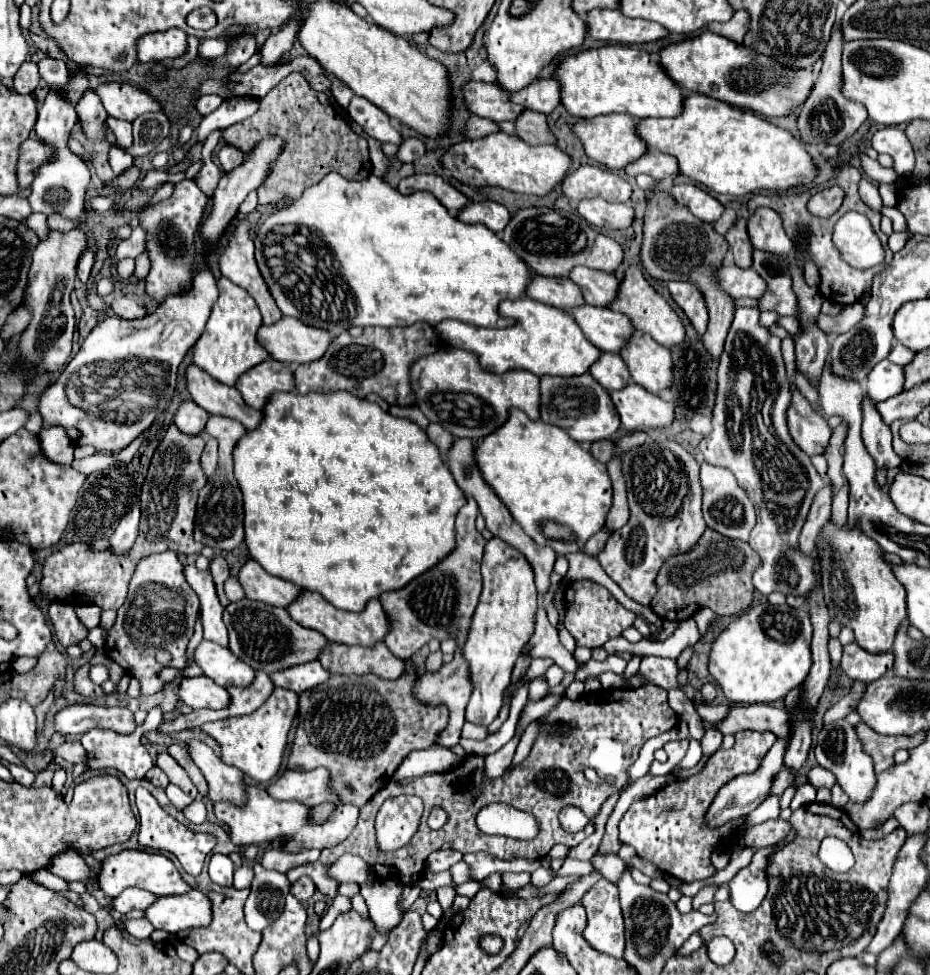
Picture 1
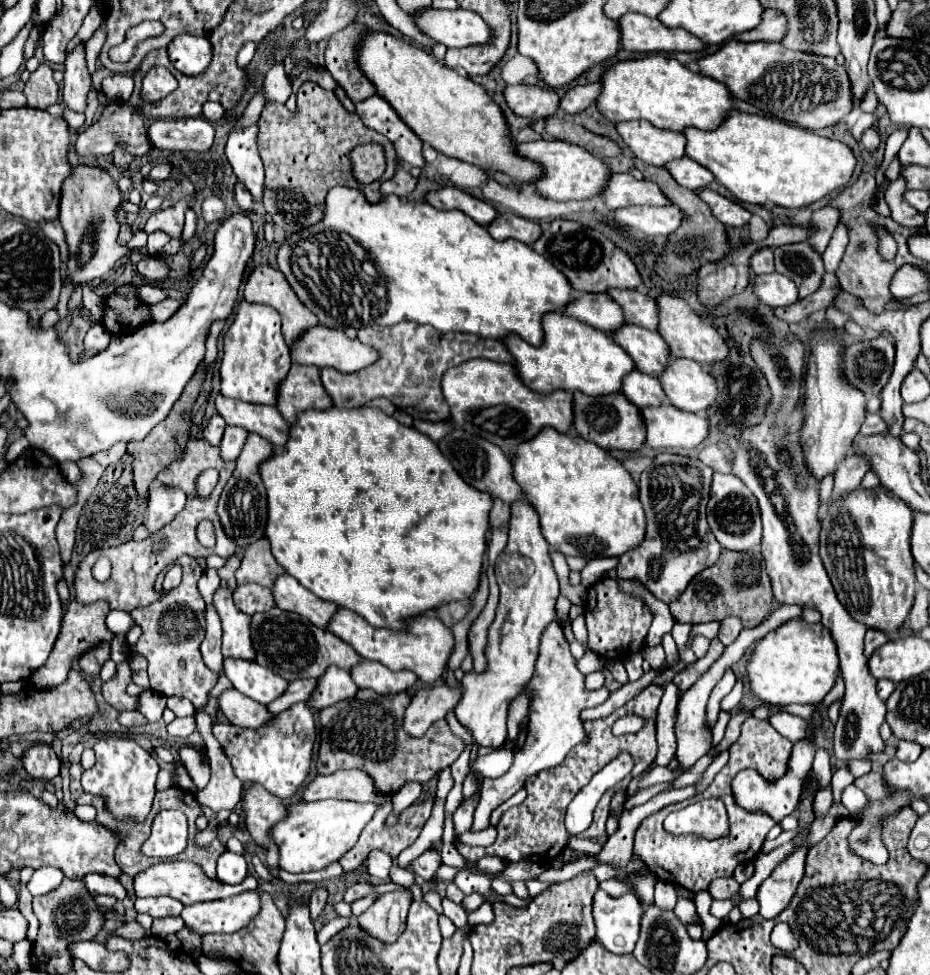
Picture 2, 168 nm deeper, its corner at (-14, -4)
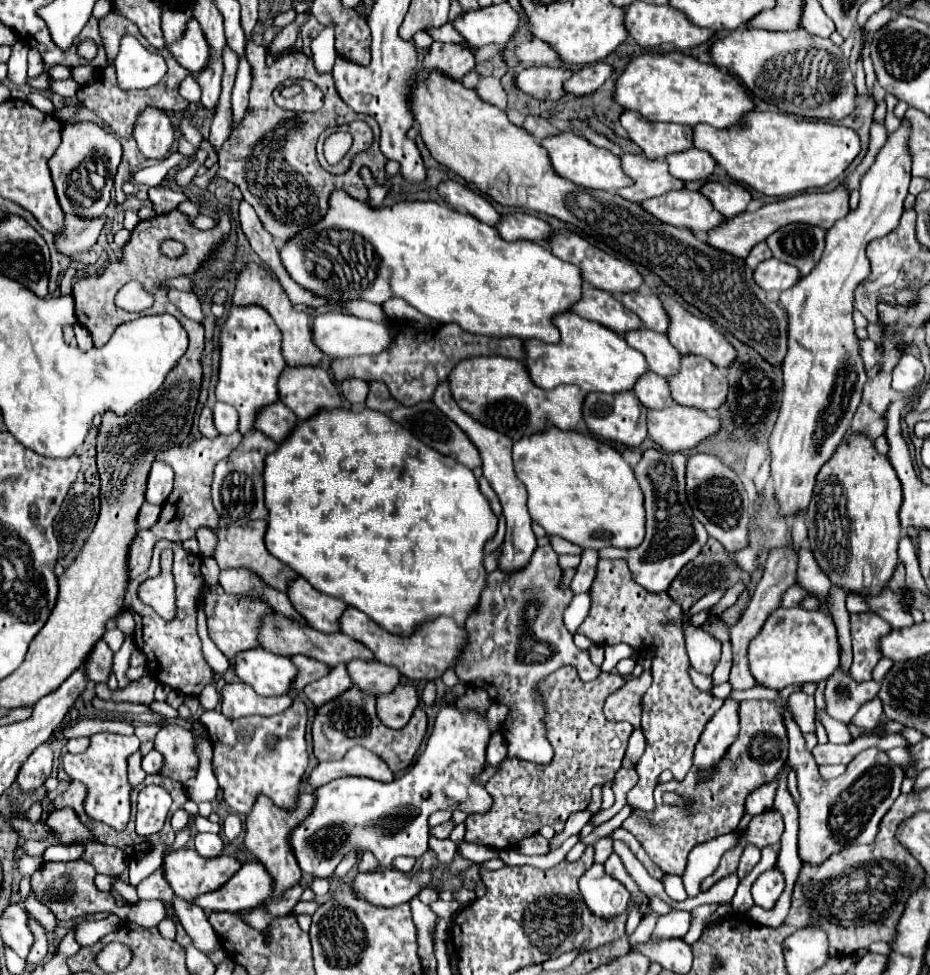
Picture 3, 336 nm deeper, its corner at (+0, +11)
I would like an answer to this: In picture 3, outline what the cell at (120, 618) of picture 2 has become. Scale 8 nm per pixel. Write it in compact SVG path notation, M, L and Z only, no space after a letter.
M127 611L117 613L117 615L115 615L115 621L117 621L117 627L119 627L125 635L131 635L131 633L133 633L133 625L135 625L135 621L133 621L133 617L131 617Z

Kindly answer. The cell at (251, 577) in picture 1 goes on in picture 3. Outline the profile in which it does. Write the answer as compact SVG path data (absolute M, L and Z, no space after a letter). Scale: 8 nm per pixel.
M303 577L289 581L287 597L307 625L321 629L323 633L339 629L337 621L347 607L341 599L313 589Z

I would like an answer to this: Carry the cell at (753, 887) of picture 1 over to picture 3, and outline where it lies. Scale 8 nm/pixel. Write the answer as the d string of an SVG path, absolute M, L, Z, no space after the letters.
M773 867L757 877L757 881L751 887L751 895L757 905L761 905L763 909L769 909L775 905L777 897L783 893L783 889L785 889L785 877L783 877L781 869Z

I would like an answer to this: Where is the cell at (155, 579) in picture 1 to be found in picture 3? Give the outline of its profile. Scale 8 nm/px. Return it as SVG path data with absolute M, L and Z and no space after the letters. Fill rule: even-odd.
M161 539L155 543L153 549L153 559L151 565L147 569L147 573L143 573L141 577L133 579L125 591L125 609L133 615L135 619L135 643L137 647L145 653L147 657L147 671L153 679L157 679L157 683L169 685L171 689L183 693L183 695L199 695L211 681L213 681L213 671L211 667L205 663L203 653L201 653L201 639L197 635L197 623L195 623L195 597L199 593L199 589L203 587L203 577L201 577L201 559L193 553L187 553L179 543ZM163 549L173 549L175 553L175 563L173 563L173 579L175 579L175 619L165 621L163 617L159 617L149 605L143 605L137 599L137 587L149 579L149 577L157 577L161 575L159 569L159 553ZM139 625L141 625L141 639L139 639Z

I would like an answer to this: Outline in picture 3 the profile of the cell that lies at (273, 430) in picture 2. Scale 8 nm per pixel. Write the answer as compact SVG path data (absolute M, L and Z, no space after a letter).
M281 401L271 403L263 409L257 411L255 415L255 427L265 433L267 437L271 437L273 441L281 441L285 435L289 435L293 423L297 423L297 417L293 415L293 411L289 411Z

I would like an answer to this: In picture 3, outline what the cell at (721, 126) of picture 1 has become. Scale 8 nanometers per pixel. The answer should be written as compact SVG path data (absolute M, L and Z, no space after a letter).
M769 111L745 113L739 127L713 129L699 123L693 127L693 145L711 153L733 181L767 197L791 197L829 185L849 167L861 149L857 133L849 127Z

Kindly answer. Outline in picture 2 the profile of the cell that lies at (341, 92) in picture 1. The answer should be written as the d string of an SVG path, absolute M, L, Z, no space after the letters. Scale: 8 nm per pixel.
M353 22L329 38L325 50L325 68L331 72L335 82L345 88L347 96L357 104L377 92L377 88L365 78L357 64L357 50L371 28Z

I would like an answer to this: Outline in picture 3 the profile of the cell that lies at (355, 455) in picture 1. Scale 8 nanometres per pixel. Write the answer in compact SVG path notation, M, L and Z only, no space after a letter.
M339 407L339 409L321 409L313 417L297 421L293 431L281 441L279 449L275 449L265 457L263 481L265 481L265 507L269 511L267 533L265 533L267 551L285 565L289 565L297 575L305 577L315 589L321 589L321 593L329 593L337 599L343 599L347 605L353 605L365 615L369 615L377 625L397 635L409 635L419 623L431 621L439 615L453 617L457 625L463 627L467 615L477 607L487 575L483 569L483 545L497 531L497 517L491 511L489 499L481 493L479 483L471 469L465 469L463 465L457 465L457 461L453 461L451 457L445 457L435 449L429 449L411 431L389 419L385 413L367 407L363 411Z

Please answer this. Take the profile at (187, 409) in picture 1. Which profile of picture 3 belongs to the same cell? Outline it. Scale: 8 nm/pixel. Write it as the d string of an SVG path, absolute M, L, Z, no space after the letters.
M203 407L201 415L199 415L199 431L201 431L201 435L205 435L209 439L213 439L213 437L219 435L217 429L213 427L213 415L211 415L209 407Z

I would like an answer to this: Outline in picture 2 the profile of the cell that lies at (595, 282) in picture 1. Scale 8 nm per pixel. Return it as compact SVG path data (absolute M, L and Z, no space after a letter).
M611 290L609 296L623 308L625 320L641 328L657 332L659 308L657 300L639 290Z

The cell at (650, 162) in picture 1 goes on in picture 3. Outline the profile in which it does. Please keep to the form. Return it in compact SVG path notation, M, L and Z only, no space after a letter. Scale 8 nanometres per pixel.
M695 147L681 153L671 153L669 157L665 157L665 161L669 165L669 173L683 181L707 179L717 165L707 151L699 151Z

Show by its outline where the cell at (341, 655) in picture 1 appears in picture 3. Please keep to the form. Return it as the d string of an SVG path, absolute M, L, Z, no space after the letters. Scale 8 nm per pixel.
M353 659L347 663L347 671L359 689L373 695L389 693L401 681L401 673L397 667L379 663L375 659L371 661Z

